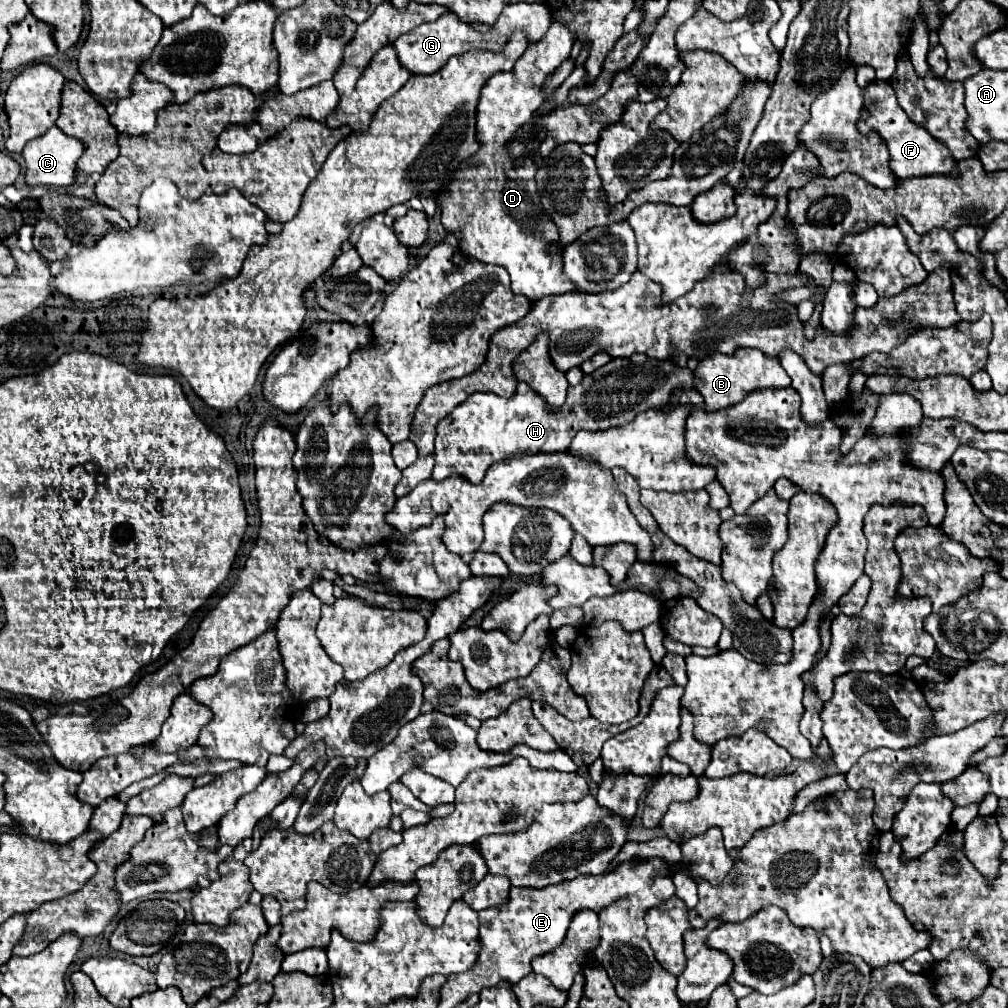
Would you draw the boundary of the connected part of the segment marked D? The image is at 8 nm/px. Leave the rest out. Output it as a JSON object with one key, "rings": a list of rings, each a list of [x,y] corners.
{"rings":[[[552,21],[546,37],[534,45],[528,45],[526,53],[516,61],[512,71],[496,73],[490,77],[490,81],[482,87],[476,113],[480,149],[458,169],[458,173],[454,173],[454,177],[450,177],[450,181],[436,195],[444,229],[448,233],[456,233],[458,229],[460,233],[460,251],[470,253],[482,263],[508,269],[512,293],[524,295],[532,303],[546,295],[562,295],[578,289],[562,273],[558,227],[542,209],[538,189],[534,185],[538,165],[534,161],[516,165],[506,145],[544,103],[542,85],[546,77],[550,77],[562,65],[562,61],[570,57],[572,45],[574,33],[570,33],[562,21]]]}

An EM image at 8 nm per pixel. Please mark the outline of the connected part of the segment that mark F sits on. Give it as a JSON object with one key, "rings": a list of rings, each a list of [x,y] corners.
{"rings":[[[874,81],[864,89],[864,111],[862,117],[858,119],[858,129],[862,129],[864,135],[870,131],[876,131],[890,153],[890,169],[898,179],[908,179],[908,177],[922,177],[922,175],[948,175],[956,173],[958,165],[950,157],[950,151],[932,139],[932,135],[922,129],[920,125],[914,125],[906,113],[900,109],[894,89],[888,81]]]}

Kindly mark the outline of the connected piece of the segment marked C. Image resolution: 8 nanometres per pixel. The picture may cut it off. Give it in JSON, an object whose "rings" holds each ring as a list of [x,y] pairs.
{"rings":[[[58,127],[48,129],[48,133],[44,133],[42,137],[36,137],[34,141],[26,143],[26,149],[22,151],[22,157],[26,161],[26,185],[34,187],[34,185],[54,185],[54,187],[68,187],[74,183],[76,175],[76,161],[80,159],[80,155],[84,153],[84,145],[82,141],[64,135]]]}

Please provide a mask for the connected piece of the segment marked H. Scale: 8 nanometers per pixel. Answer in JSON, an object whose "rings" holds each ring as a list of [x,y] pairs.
{"rings":[[[636,353],[630,359],[612,359],[594,373],[584,375],[580,385],[568,387],[566,403],[552,411],[546,409],[542,397],[526,383],[518,383],[518,391],[510,399],[494,393],[474,393],[438,423],[432,479],[442,481],[450,475],[460,475],[472,485],[478,485],[486,469],[496,461],[538,453],[562,453],[580,429],[602,431],[626,425],[648,407],[664,407],[676,387],[692,387],[692,381],[692,371],[676,367],[670,359],[656,361]]]}

